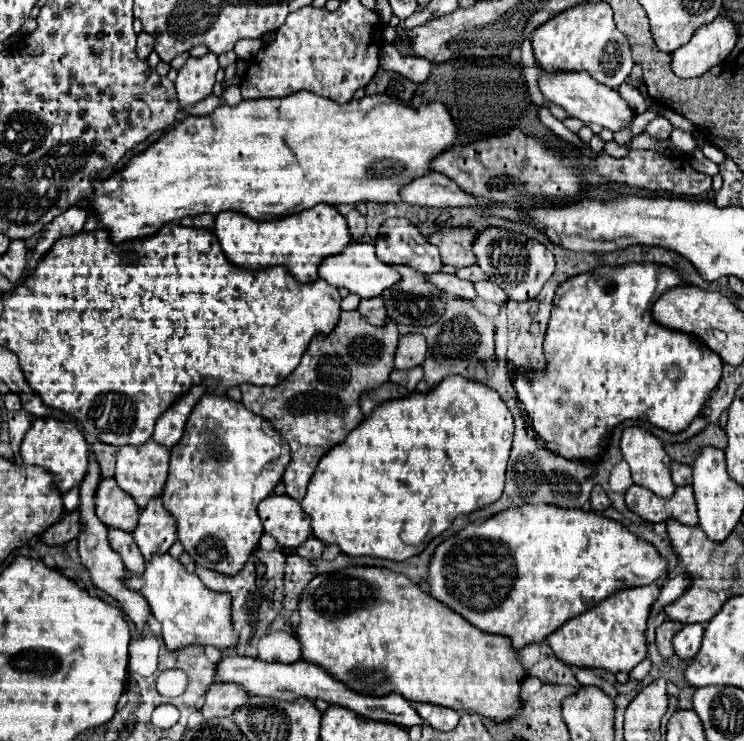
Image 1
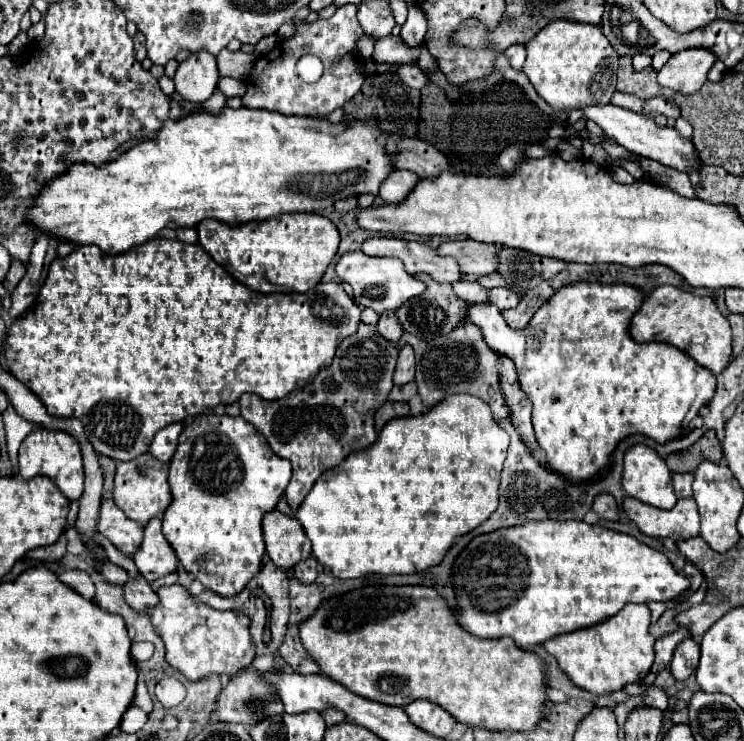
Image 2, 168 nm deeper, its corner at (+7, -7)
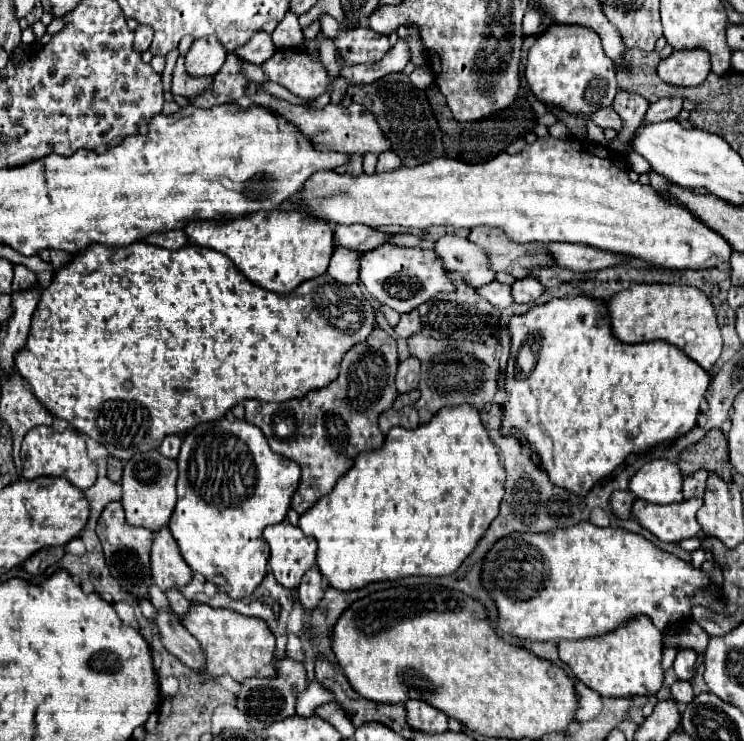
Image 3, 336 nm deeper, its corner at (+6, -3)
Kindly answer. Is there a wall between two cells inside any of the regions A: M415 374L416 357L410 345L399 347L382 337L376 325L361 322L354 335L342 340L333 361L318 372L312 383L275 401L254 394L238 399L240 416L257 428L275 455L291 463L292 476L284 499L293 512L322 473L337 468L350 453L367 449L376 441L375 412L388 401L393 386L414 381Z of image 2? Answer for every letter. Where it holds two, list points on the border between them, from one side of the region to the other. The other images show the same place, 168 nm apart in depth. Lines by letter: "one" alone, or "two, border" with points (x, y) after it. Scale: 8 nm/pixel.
A: two, border (400, 347), (393, 369), (392, 380), (394, 385)

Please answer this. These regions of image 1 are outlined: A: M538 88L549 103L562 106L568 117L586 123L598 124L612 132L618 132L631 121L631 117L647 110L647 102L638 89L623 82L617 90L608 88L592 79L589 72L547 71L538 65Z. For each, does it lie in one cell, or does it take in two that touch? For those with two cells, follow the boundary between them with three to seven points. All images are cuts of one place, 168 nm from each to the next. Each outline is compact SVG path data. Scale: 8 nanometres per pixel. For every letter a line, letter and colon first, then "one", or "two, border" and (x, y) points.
A: two, border (618, 91), (619, 95), (635, 114)

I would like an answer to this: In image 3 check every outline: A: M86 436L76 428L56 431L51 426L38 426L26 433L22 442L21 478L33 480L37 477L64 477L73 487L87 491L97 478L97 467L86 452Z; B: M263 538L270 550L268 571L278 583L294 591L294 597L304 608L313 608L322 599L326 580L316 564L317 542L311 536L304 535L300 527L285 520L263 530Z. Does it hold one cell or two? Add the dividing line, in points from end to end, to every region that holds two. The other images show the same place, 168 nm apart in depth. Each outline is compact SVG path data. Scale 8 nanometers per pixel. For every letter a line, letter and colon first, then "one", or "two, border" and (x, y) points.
A: one
B: two, border (314, 566), (301, 577), (295, 591)

